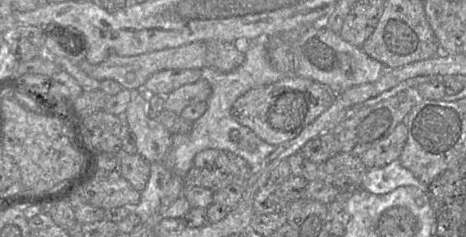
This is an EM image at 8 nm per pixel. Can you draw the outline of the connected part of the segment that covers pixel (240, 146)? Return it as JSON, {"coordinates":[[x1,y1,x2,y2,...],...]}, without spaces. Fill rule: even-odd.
{"coordinates":[[257,37,250,40,244,46,245,60,230,72,222,72,211,66,201,69,201,78,206,80,212,89,211,95,206,100,207,109,205,113,193,122,190,132,172,136,172,145,162,161,150,163,150,177,143,191,140,192,139,202,131,207,141,221,146,221,160,206,160,178,166,173,173,172,185,177,194,166,194,157,205,149,216,149,219,151,232,152,247,161,253,170,257,170,263,160,274,152,277,146,268,144,258,137,250,128,239,124,231,115,234,102,251,89,262,87,276,82,286,74,281,73,273,67,267,51,267,37],[256,143,257,148,253,152,248,151,248,145]]}

